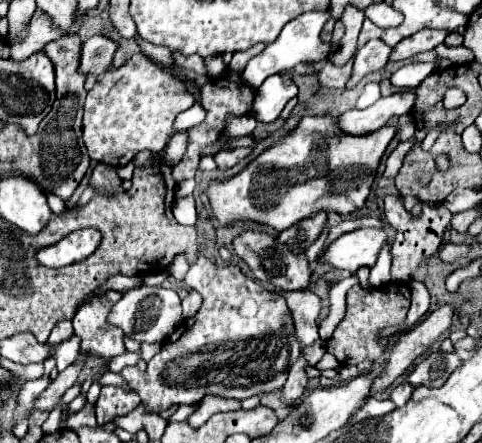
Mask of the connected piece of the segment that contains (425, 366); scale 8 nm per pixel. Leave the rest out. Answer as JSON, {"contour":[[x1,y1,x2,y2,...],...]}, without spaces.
{"contour":[[433,352,423,362,417,364,417,368,409,374,407,382,411,386,443,386,453,374,455,368,461,366,461,360,457,354,445,354,445,352]]}

